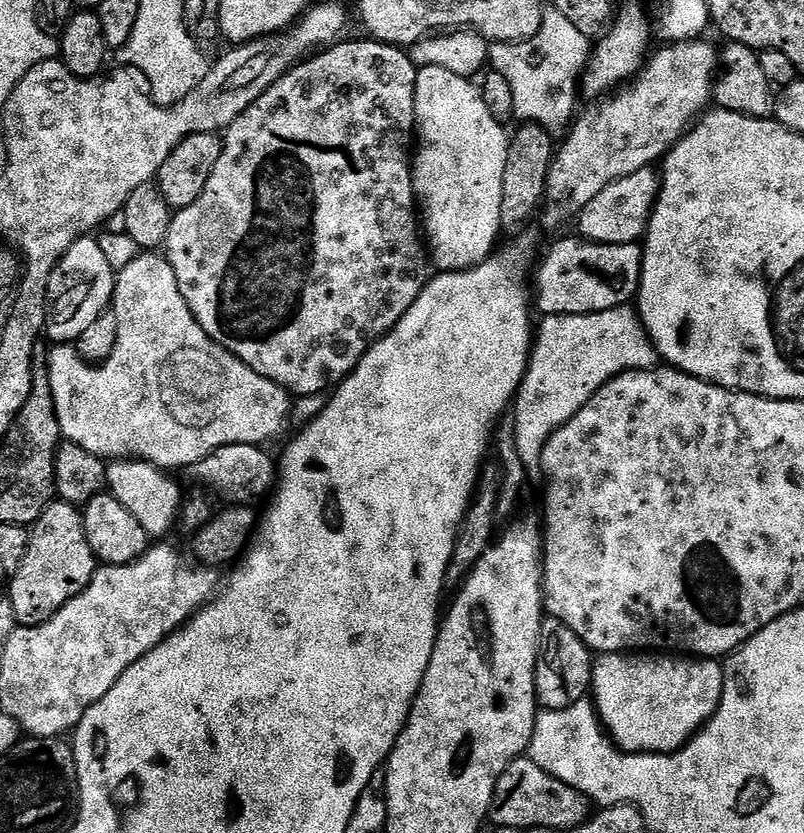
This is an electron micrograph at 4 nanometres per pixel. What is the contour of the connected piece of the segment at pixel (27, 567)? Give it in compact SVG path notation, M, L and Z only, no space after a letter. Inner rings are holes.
M63 502L46 505L44 513L30 526L26 558L22 558L20 569L11 573L12 585L6 592L7 599L12 602L17 625L21 628L37 628L39 624L47 624L49 620L53 620L58 610L62 610L62 606L81 596L86 586L90 586L97 567L97 558L90 550L90 544L84 534L84 518L81 509L77 505Z

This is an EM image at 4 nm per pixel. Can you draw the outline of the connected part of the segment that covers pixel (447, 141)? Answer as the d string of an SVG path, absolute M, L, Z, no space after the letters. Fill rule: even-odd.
M430 66L421 68L416 74L416 126L415 135L418 143L412 157L412 189L416 195L419 215L422 217L422 232L426 237L426 248L430 253L430 260L437 264L440 272L465 272L468 268L478 266L482 261L493 255L497 247L496 239L502 236L500 219L502 218L502 174L506 174L506 158L508 157L509 133L505 125L499 124L491 117L481 96L481 89L469 77L450 74L450 70Z

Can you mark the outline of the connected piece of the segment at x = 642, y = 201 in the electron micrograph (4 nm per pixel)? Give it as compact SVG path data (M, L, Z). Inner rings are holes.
M655 167L643 168L618 182L610 182L578 214L579 235L594 244L635 244L643 241L652 210L660 196L660 181Z

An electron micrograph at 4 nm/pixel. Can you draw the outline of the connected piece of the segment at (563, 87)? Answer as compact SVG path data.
M549 7L543 13L540 29L528 40L519 40L516 44L493 43L488 50L488 64L491 71L500 74L510 86L517 121L531 122L544 128L547 132L560 134L573 123L574 117L577 115L576 88L578 92L593 52L593 41L584 36L582 30L578 30L578 26L574 26L574 22L570 22L570 18L566 18L566 14L562 14L554 7Z

